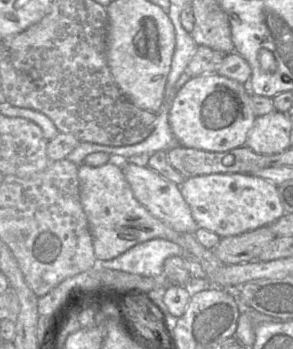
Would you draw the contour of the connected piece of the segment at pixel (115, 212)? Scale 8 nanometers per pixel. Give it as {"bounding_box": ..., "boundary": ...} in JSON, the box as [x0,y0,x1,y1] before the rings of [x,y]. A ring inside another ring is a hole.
{"bounding_box":[79,160,225,282],"boundary":[[[111,160],[98,167],[90,167],[86,164],[79,165],[80,199],[88,221],[96,258],[111,260],[136,244],[160,238],[178,244],[187,256],[201,265],[207,278],[213,282],[213,276],[225,264],[215,256],[213,249],[203,247],[195,239],[194,234],[177,232],[154,217],[135,198],[125,178],[122,164],[123,162],[119,160]]]}

